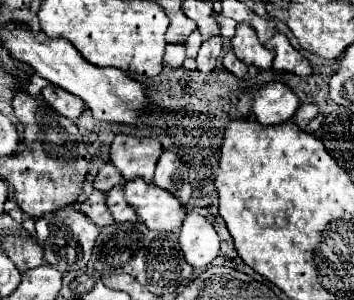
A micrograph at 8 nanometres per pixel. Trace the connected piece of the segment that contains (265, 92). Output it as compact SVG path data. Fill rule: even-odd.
M281 82L263 86L253 100L251 114L263 126L275 126L287 122L299 108L299 98Z

